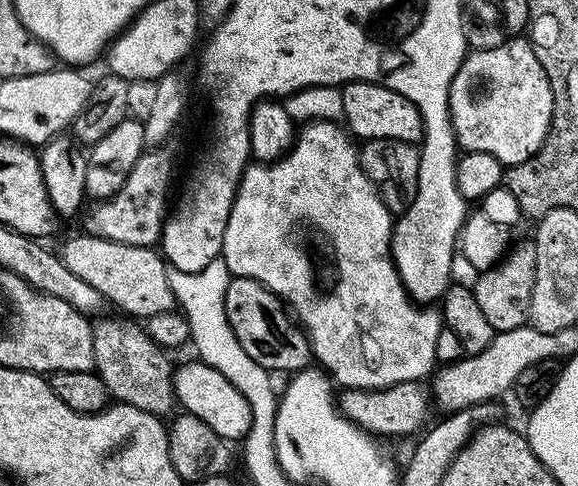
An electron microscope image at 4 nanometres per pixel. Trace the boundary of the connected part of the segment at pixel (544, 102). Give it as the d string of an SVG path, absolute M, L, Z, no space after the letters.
M509 37L491 49L466 54L449 86L449 120L458 148L491 153L503 165L527 161L545 144L553 94L528 38Z

